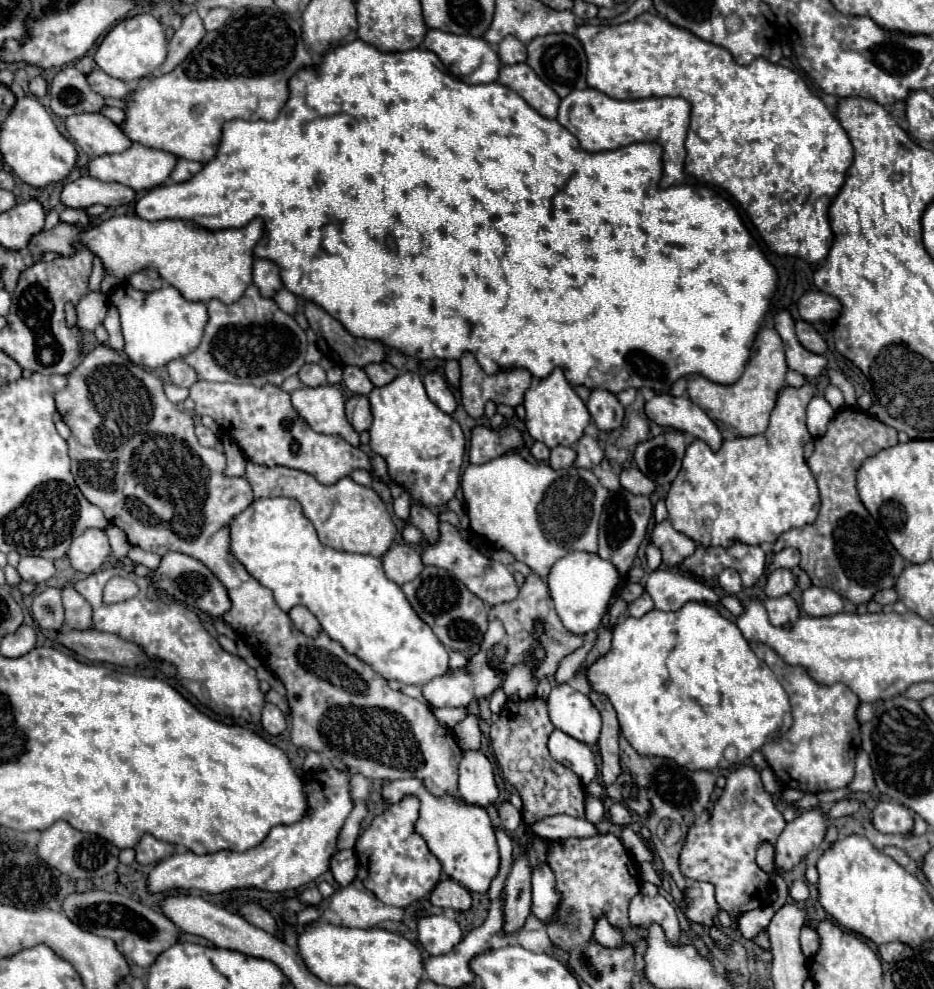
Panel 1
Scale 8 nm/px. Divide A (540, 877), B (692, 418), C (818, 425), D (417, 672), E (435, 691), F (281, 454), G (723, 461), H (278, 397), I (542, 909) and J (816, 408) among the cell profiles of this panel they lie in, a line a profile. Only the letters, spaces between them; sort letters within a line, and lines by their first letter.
A I
B
C J
D
E
F H
G

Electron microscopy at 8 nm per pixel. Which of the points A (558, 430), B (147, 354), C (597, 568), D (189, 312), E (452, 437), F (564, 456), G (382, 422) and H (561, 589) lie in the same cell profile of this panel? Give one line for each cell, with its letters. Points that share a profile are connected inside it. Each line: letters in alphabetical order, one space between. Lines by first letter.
A
B D
C H
E G
F

